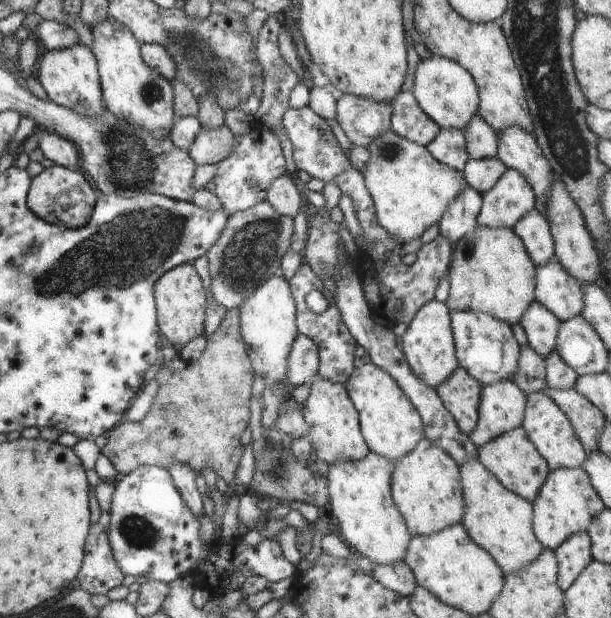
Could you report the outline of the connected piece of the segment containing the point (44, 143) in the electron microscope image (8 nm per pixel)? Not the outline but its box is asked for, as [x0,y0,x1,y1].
[38,133,81,171]

